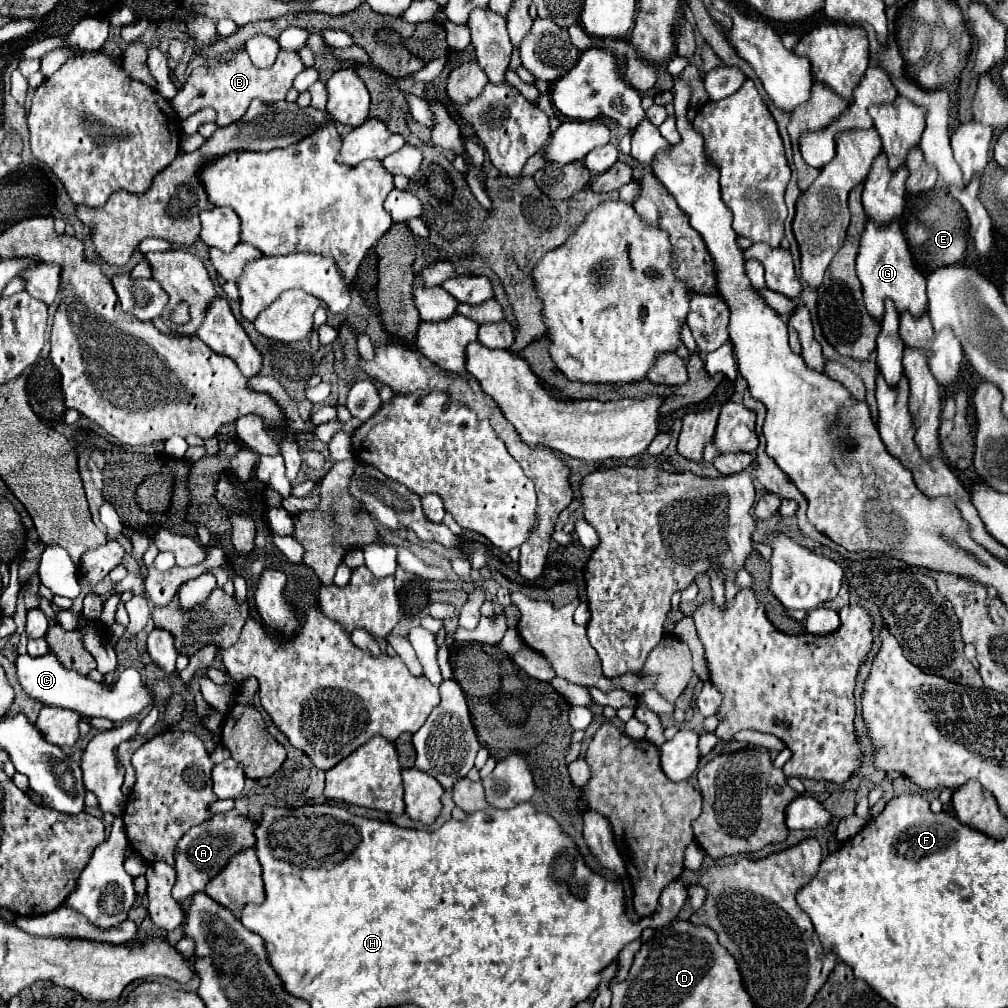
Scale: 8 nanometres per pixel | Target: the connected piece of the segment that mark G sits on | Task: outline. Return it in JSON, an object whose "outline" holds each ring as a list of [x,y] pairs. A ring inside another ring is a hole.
{"outline":[[[866,222],[860,240],[860,262],[856,258],[856,274],[862,282],[866,310],[876,322],[884,316],[886,300],[894,302],[898,314],[910,312],[914,318],[920,318],[926,312],[926,278],[916,270],[898,222],[888,228],[876,228],[872,222]]]}

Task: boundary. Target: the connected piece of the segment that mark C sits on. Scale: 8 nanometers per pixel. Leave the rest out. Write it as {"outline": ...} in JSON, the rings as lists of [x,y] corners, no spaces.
{"outline":[[[48,652],[46,656],[40,656],[40,658],[32,658],[26,654],[18,656],[16,658],[16,678],[22,686],[22,692],[28,698],[32,698],[44,706],[60,706],[60,708],[76,710],[86,718],[102,716],[102,718],[110,718],[110,720],[128,720],[128,718],[138,716],[146,706],[156,704],[154,694],[160,700],[164,700],[170,694],[170,682],[166,682],[166,680],[158,680],[154,690],[144,688],[140,682],[140,674],[134,668],[122,670],[116,686],[114,684],[112,686],[96,684],[88,676],[80,676],[78,672],[64,668],[54,652]]]}

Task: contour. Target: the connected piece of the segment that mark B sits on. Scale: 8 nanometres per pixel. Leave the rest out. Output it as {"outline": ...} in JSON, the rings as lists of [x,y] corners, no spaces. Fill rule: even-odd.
{"outline":[[[238,50],[238,52],[234,52],[232,58],[220,62],[212,68],[204,68],[204,66],[196,68],[188,76],[186,84],[178,90],[178,94],[174,96],[174,100],[170,104],[172,104],[172,108],[174,108],[174,112],[178,114],[180,120],[186,120],[190,114],[202,110],[202,108],[214,108],[216,110],[216,124],[228,126],[228,124],[240,120],[246,114],[246,110],[248,110],[248,106],[254,98],[258,98],[262,102],[284,100],[286,92],[292,86],[292,80],[304,68],[306,66],[304,66],[304,62],[298,54],[290,54],[290,52],[282,50],[272,68],[260,70],[250,62],[250,58],[244,50]]]}

